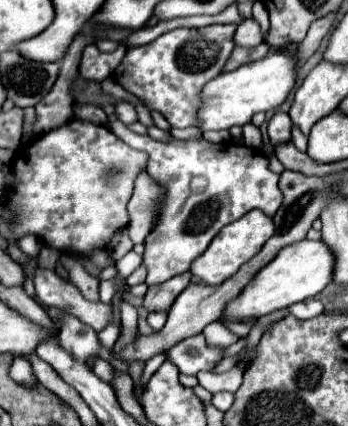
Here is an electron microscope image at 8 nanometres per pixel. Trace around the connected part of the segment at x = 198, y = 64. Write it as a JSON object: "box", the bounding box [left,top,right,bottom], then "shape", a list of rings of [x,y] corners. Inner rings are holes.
{"box":[113,25,235,127],"shape":[[[209,25],[201,29],[173,29],[163,33],[153,43],[127,49],[113,79],[129,93],[133,93],[147,109],[163,113],[171,127],[191,127],[197,123],[195,111],[199,107],[199,91],[207,81],[217,77],[233,51],[235,25]]]}

